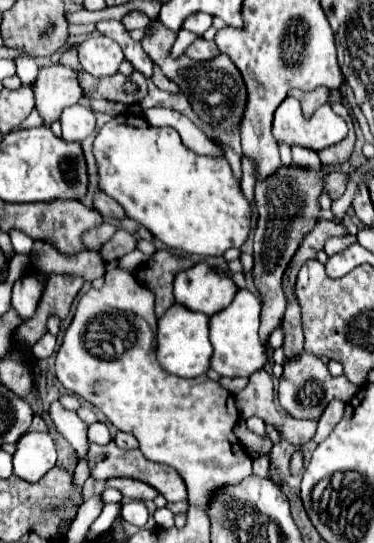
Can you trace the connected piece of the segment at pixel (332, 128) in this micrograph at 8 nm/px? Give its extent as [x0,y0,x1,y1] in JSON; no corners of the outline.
[272,90,348,152]

